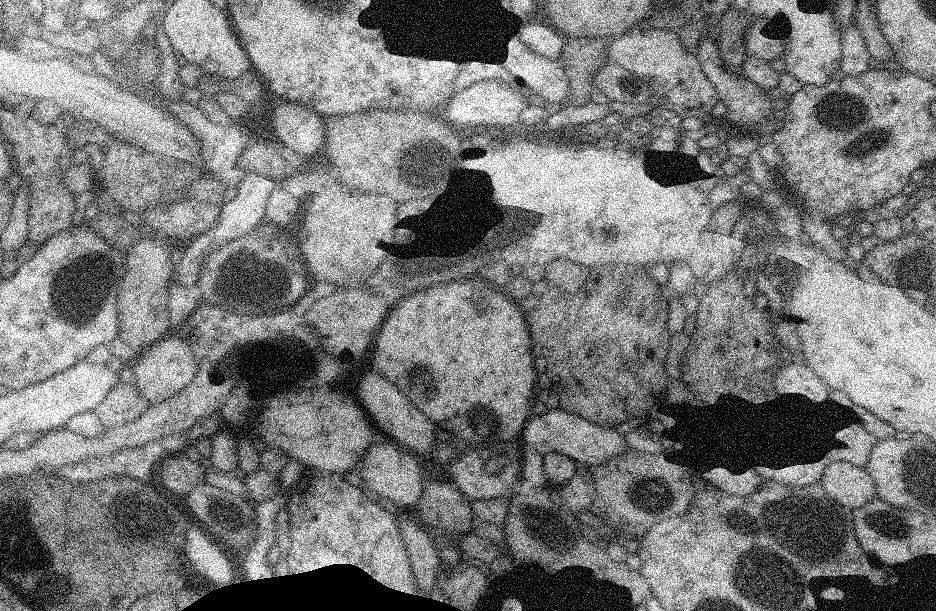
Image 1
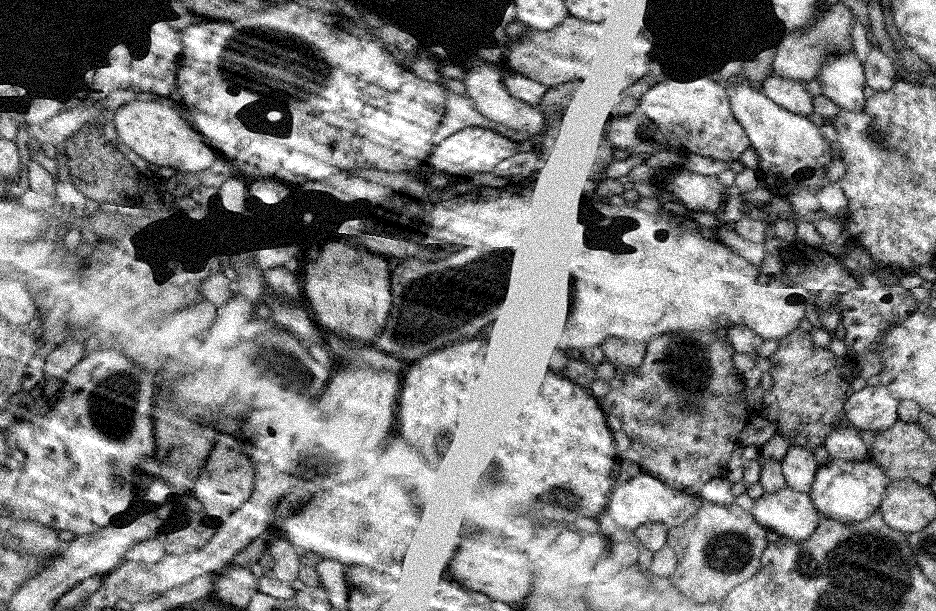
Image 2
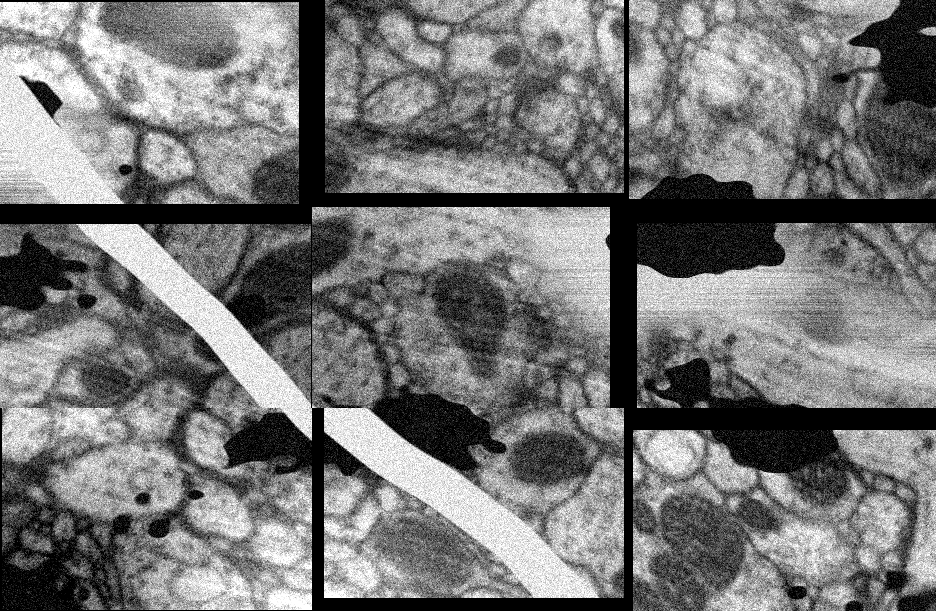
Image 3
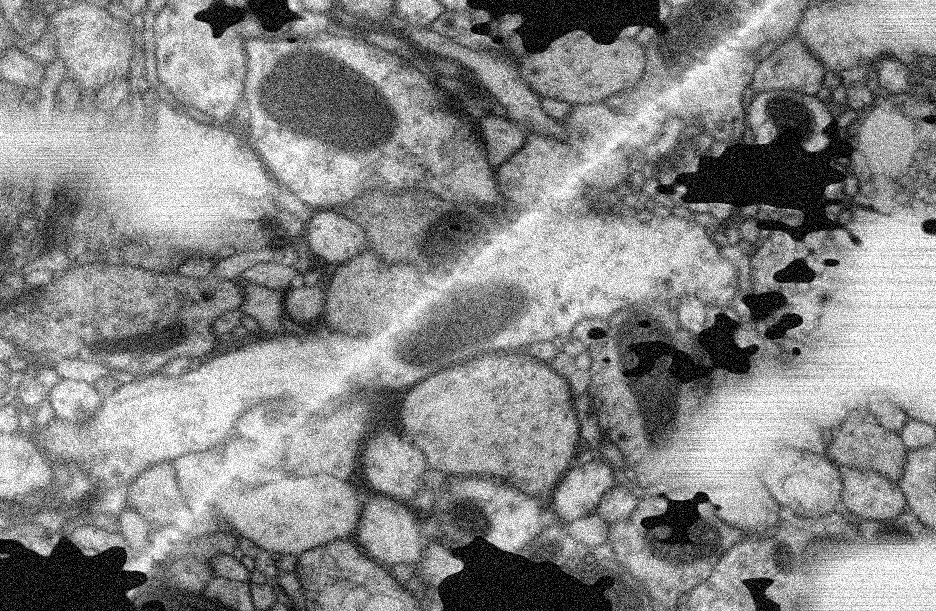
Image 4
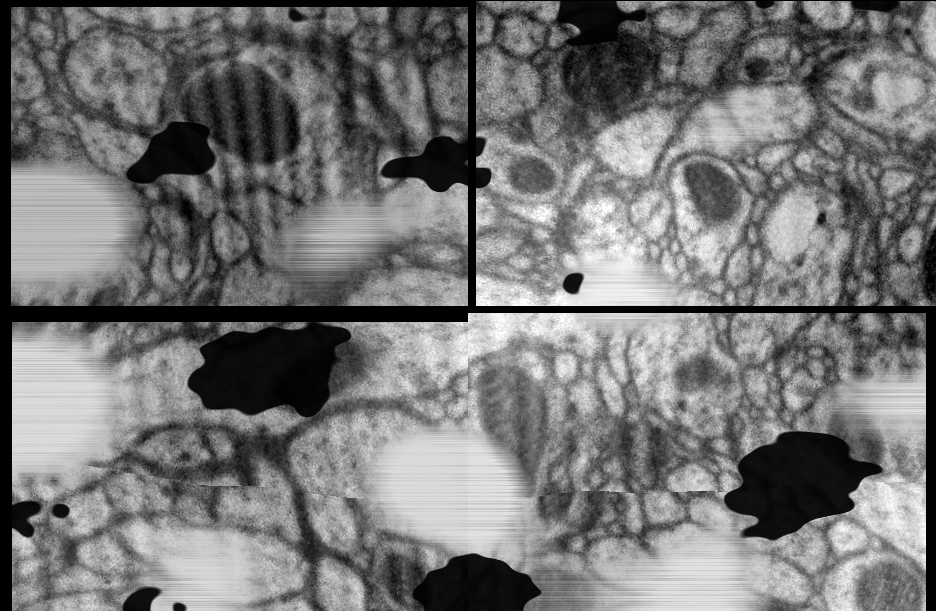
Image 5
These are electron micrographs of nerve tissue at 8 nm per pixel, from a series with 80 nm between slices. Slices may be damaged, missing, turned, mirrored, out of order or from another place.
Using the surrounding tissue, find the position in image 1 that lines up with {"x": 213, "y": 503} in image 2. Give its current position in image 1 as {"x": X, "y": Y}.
{"x": 157, "y": 383}

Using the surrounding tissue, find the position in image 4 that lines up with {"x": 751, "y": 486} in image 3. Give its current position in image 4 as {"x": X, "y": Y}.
{"x": 899, "y": 514}

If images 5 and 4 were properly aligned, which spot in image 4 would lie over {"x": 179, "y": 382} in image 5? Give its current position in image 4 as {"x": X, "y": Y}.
{"x": 292, "y": 367}

